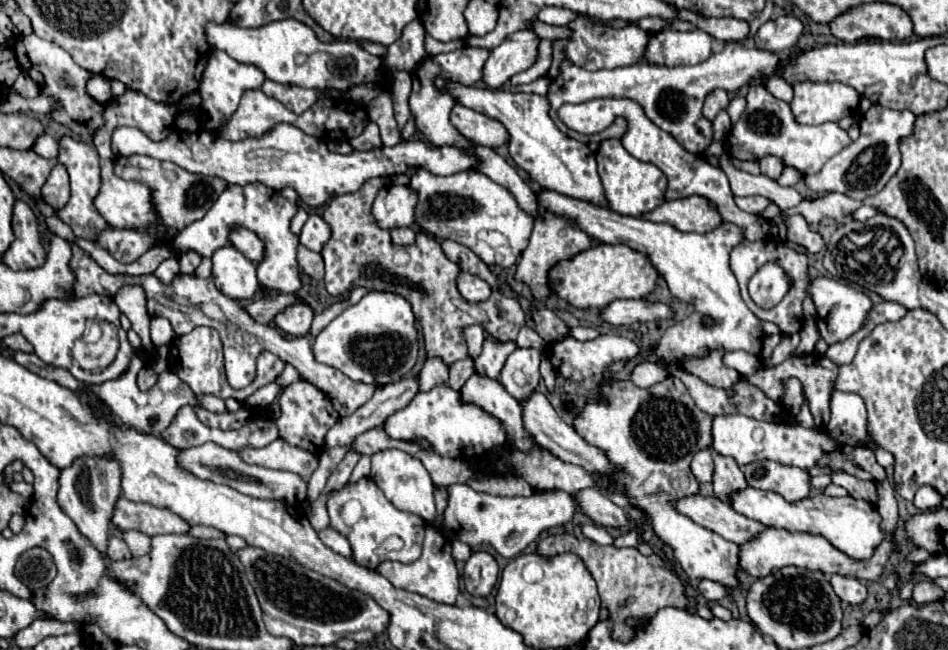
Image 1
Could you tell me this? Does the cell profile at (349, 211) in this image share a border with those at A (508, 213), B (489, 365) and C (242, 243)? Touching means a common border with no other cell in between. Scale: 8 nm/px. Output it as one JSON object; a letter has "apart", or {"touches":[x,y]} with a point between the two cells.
{"A":{"touches":[428,233]},"B":{"touches":[500,340]},"C":"apart"}

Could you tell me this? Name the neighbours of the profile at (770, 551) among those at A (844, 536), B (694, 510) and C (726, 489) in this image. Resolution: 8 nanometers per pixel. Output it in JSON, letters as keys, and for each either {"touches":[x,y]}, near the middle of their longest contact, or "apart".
{"A":{"touches":[830,543]},"B":{"touches":[753,537]},"C":"apart"}

